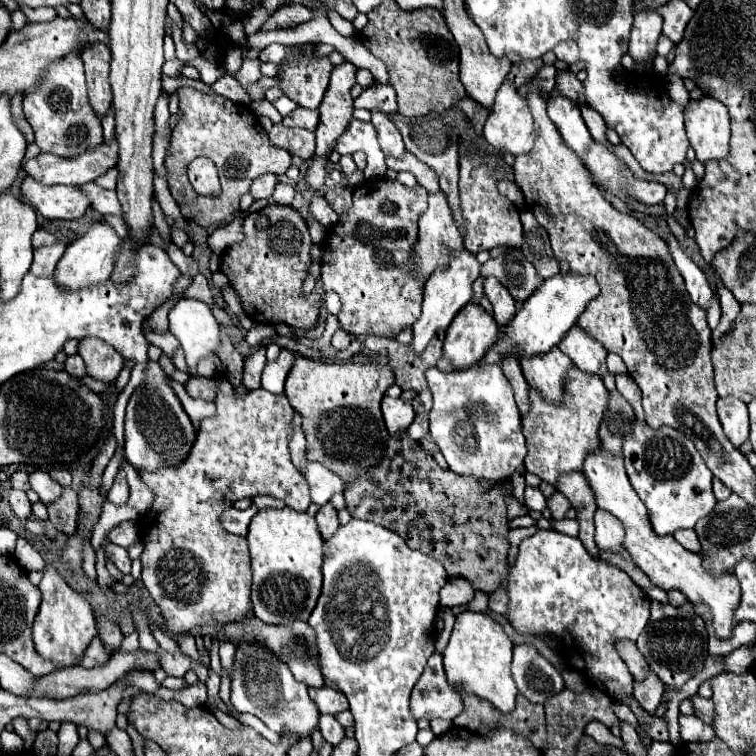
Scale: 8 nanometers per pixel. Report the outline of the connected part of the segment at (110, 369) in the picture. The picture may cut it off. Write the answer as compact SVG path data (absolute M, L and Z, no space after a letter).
M96 337L80 339L78 355L86 363L86 373L104 383L114 383L124 365L120 353L114 347L110 347L106 341Z

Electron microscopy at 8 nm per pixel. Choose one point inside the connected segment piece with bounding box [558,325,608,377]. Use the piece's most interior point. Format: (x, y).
(587, 354)

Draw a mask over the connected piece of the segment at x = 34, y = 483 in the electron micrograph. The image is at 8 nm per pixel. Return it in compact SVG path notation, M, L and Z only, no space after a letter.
M36 469L28 477L30 477L30 487L38 493L38 497L44 505L56 501L62 495L62 485L58 485L46 471Z

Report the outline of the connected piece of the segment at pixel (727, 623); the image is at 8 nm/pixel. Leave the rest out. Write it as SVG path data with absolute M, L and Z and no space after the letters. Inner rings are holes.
M592 451L584 459L582 473L586 475L586 481L590 483L590 489L594 491L596 505L600 509L610 511L614 517L618 517L624 525L624 549L632 555L634 563L648 575L648 579L662 587L664 591L670 589L680 589L690 603L706 603L712 611L712 627L720 639L728 639L736 627L734 623L734 611L740 603L740 583L734 575L726 575L720 579L714 579L710 573L702 569L700 555L686 551L672 535L668 537L658 537L654 535L646 507L638 499L636 491L630 487L630 481L626 477L622 459L618 455L606 455L606 451Z

